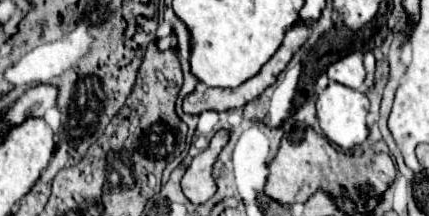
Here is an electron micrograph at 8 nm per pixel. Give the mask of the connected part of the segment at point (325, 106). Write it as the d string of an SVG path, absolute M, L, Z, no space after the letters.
M329 83L329 87L317 97L317 119L325 133L325 137L341 147L343 151L349 151L357 145L361 145L369 137L367 127L367 113L369 113L369 99L365 93L349 89L341 83Z

